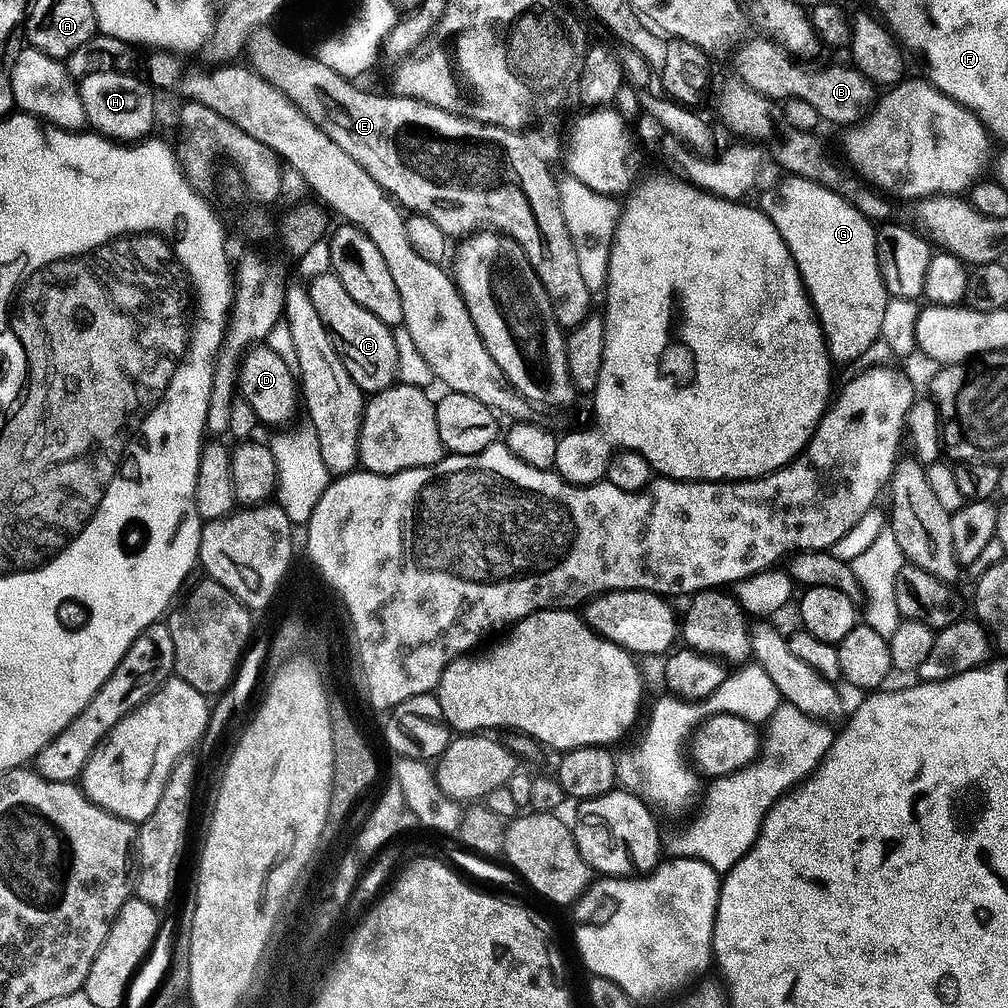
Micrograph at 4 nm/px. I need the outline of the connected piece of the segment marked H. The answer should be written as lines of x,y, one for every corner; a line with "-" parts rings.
99,72
79,81
80,97
88,119
87,127
93,133
129,146
135,146
153,135
157,93
147,79
139,80
138,77
127,72

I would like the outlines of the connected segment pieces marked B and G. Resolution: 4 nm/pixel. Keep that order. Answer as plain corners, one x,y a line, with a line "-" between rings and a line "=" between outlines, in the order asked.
763,39
745,43
744,53
736,64
740,71
737,72
738,79
750,90
777,102
810,102
825,125
837,124
840,130
859,124
872,111
878,99
877,85
871,84
854,66
843,68
840,64
832,64
829,68
819,68
819,63
801,62
789,56
784,48
771,39
=
799,178
785,179
781,188
768,192
758,201
759,207
774,222
778,234
786,242
790,254
804,279
804,289
816,309
824,339
828,342
828,352
837,365
852,364
859,361
875,343
881,341
880,331
886,306
890,299
884,279
880,273
882,265
876,253
877,229
873,221
867,220
860,211
829,188

